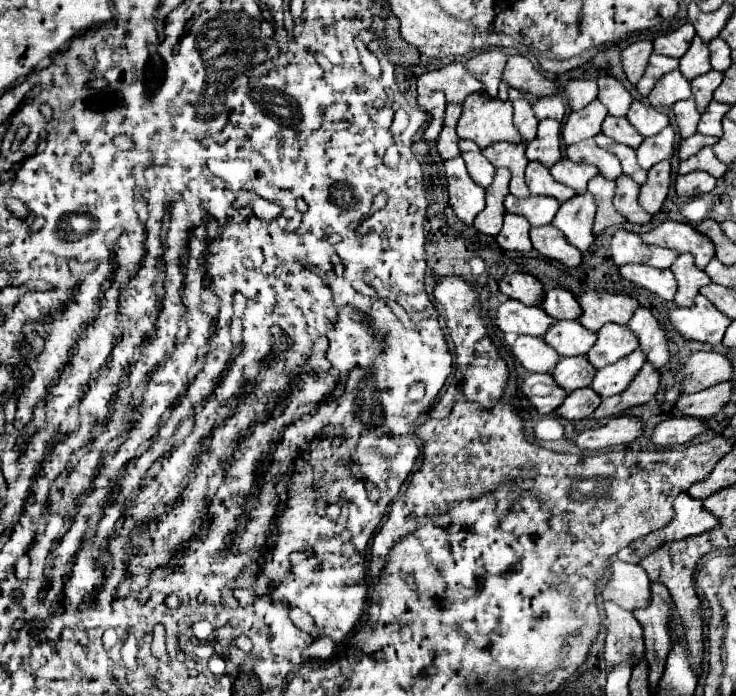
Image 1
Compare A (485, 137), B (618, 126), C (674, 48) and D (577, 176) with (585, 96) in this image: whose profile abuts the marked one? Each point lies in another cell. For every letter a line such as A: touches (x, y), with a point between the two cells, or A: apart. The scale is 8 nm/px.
A: apart
B: apart
C: apart
D: apart

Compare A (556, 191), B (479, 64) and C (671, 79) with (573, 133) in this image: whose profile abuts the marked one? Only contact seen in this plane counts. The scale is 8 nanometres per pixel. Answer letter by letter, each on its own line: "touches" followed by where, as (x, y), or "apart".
A: apart
B: apart
C: apart

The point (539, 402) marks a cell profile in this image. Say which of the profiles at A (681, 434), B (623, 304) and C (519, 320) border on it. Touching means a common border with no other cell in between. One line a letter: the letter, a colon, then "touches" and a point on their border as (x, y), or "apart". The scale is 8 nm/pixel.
A: apart
B: apart
C: apart

